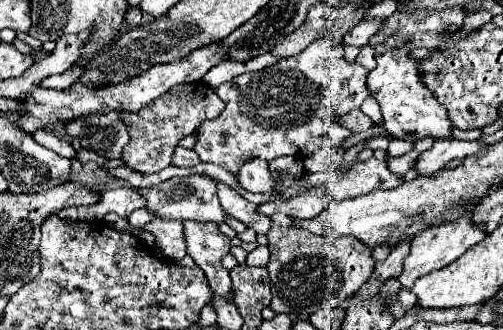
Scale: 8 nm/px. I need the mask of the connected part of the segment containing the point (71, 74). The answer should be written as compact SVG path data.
M73 67L73 69L67 69L67 73L61 73L61 75L55 75L55 77L45 77L45 81L41 81L41 87L45 89L65 89L69 85L73 85L73 81L77 77L83 75L83 67Z

